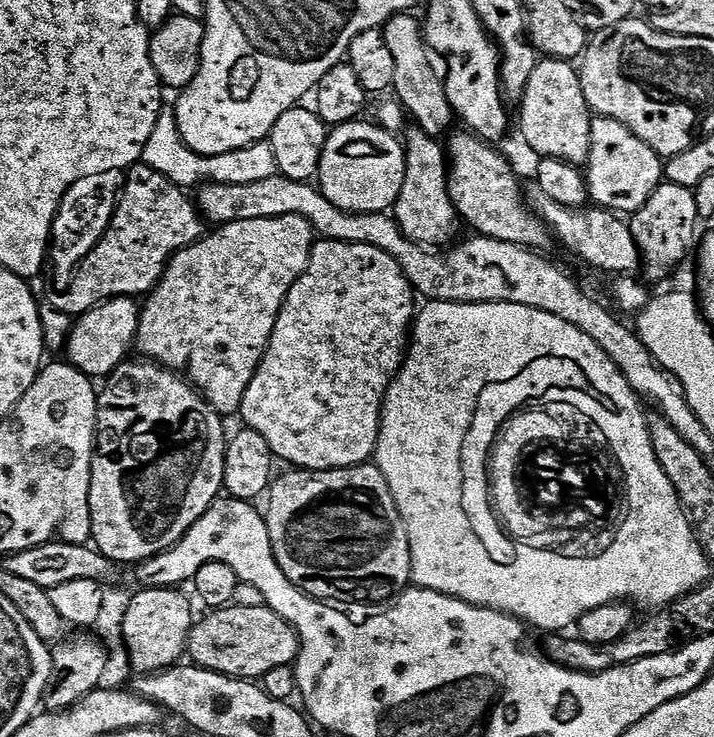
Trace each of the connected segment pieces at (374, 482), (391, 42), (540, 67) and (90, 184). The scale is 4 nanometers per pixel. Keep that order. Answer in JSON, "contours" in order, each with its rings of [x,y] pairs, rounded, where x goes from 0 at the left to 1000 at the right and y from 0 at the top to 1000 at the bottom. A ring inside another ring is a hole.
{"contours":[[[[525,628],[503,630],[494,635],[469,635],[455,640],[429,640],[424,638],[403,638],[399,646],[388,645],[382,650],[374,669],[375,689],[368,691],[370,707],[378,725],[378,741],[384,746],[384,757],[389,757],[389,768],[395,768],[395,779],[412,790],[415,798],[424,801],[441,814],[455,817],[482,817],[476,814],[517,814],[521,820],[536,821],[560,807],[573,796],[577,784],[577,753],[574,752],[574,735],[569,725],[566,706],[560,701],[560,693],[555,691],[552,676],[546,670],[546,659],[528,635]]],[[[577,19],[548,22],[535,39],[541,62],[546,68],[546,75],[552,77],[552,111],[548,123],[581,172],[590,174],[597,182],[616,187],[629,178],[626,174],[636,168],[636,153],[625,133],[618,99],[612,88],[611,92],[605,88],[608,81],[594,57],[590,28],[584,23],[581,27],[580,23]]],[[[762,79],[751,85],[725,141],[728,179],[735,193],[752,206],[752,213],[822,224],[832,153],[815,128],[812,99],[797,83]]],[[[165,231],[129,236],[104,247],[104,251],[98,252],[98,258],[88,265],[73,303],[73,323],[69,327],[67,373],[70,372],[77,398],[90,396],[113,354],[153,309],[153,301],[157,300],[158,286],[162,282],[162,273],[167,271],[172,259],[175,237],[175,232]]]]}

